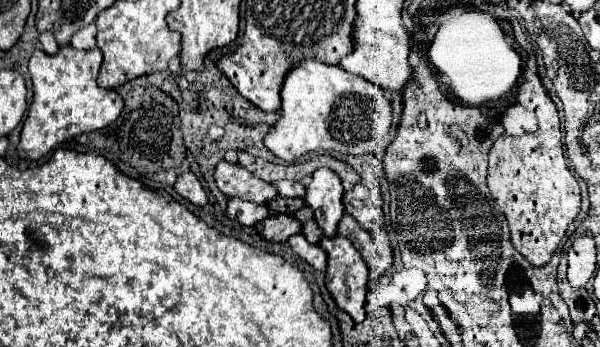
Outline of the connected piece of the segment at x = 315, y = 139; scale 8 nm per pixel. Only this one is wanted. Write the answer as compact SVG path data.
M315 59L299 63L287 75L281 99L281 119L267 133L265 147L287 163L319 151L367 155L389 133L391 103L385 93L365 77L349 75L339 65L325 65Z

